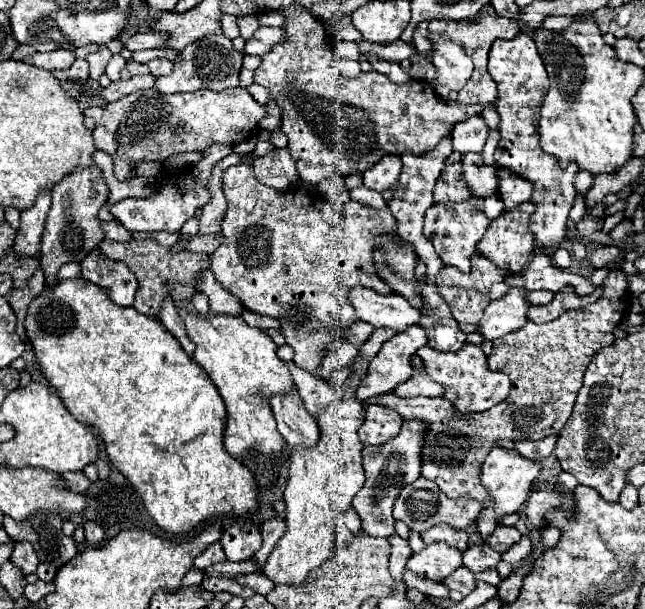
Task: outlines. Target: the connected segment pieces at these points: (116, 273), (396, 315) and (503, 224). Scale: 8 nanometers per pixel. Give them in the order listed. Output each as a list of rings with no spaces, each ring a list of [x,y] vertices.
[[[95,249],[81,261],[81,273],[83,279],[91,281],[93,285],[99,285],[101,289],[107,289],[109,299],[117,305],[133,305],[137,281],[135,275],[125,267],[125,263],[111,261],[105,255],[99,255],[99,251]]]
[[[353,287],[349,293],[351,305],[361,321],[373,327],[391,327],[395,331],[405,331],[411,325],[419,325],[421,311],[409,305],[409,301],[397,293],[379,295],[367,287]]]
[[[527,201],[527,203],[521,203],[521,207],[517,207],[515,211],[507,211],[495,221],[491,221],[487,233],[477,243],[477,251],[487,259],[491,259],[497,267],[507,269],[511,273],[521,273],[527,267],[527,263],[533,259],[533,251],[535,251],[535,241],[529,231],[529,215],[534,211],[535,205]]]

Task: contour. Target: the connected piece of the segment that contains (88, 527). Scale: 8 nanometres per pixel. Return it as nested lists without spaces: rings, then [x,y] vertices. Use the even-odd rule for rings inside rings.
[[[85,521],[83,529],[85,529],[85,539],[87,539],[87,543],[95,545],[95,543],[103,543],[103,541],[105,541],[105,531],[103,531],[103,527],[99,527],[97,523]]]

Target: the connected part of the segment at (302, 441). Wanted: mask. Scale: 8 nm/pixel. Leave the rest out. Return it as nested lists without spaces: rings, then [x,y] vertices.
[[[297,389],[289,395],[271,397],[271,407],[277,421],[277,429],[285,437],[289,447],[311,449],[317,445],[321,429],[317,421],[309,413],[305,413]]]

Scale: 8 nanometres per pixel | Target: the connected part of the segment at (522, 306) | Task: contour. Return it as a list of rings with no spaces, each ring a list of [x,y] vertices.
[[[511,285],[501,299],[489,303],[477,331],[487,341],[493,341],[493,339],[499,339],[501,335],[507,335],[511,331],[525,327],[525,323],[529,321],[527,311],[531,307],[527,293],[529,293],[527,289]]]

